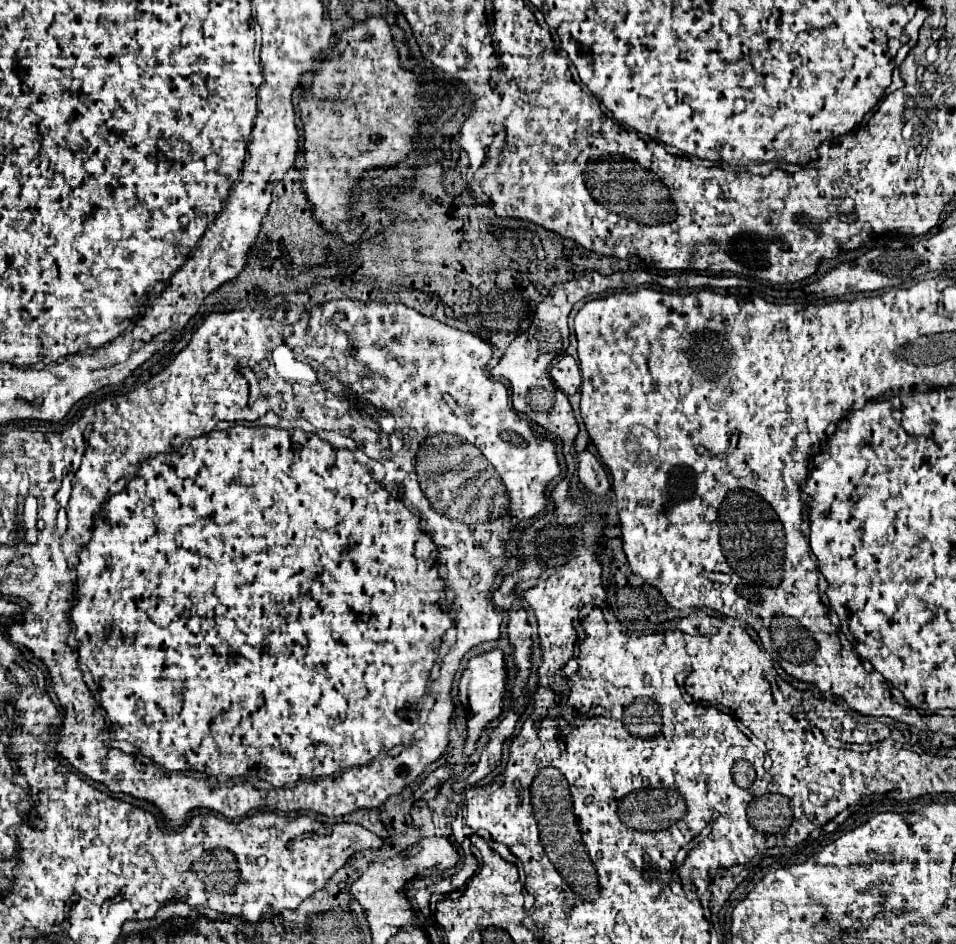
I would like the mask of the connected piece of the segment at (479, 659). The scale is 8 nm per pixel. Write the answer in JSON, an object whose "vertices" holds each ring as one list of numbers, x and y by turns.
{"vertices":[[494,648,488,652,482,652,478,656,472,656,458,680,458,698,462,696,462,700,466,700,466,704,472,710,472,720,468,726,468,738,464,742,464,754,470,756,476,748,476,740,482,732,482,728,494,720,500,714,500,706,502,706,502,692,504,692,504,682,506,682,506,668,504,668,504,654,502,650]]}

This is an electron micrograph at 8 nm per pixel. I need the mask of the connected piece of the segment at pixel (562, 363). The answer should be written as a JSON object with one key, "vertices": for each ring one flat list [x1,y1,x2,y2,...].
{"vertices":[[564,354,562,358,556,358,552,360,550,364,550,376,554,380,554,384,564,392,564,394,574,394,582,382,580,378,580,368,578,368,578,362]]}

